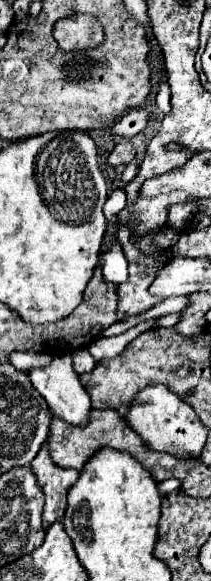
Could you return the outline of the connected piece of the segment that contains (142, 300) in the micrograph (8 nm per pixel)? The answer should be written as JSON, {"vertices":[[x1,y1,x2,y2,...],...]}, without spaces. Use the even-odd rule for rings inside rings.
{"vertices":[[130,264,128,282,118,286,118,294,120,294,118,320,126,320,134,314,148,310,156,302,160,302,160,300,154,300,154,296,150,296,146,292,146,288,148,288,150,280,154,280,154,276,156,276,156,270,144,270,138,264]]}

